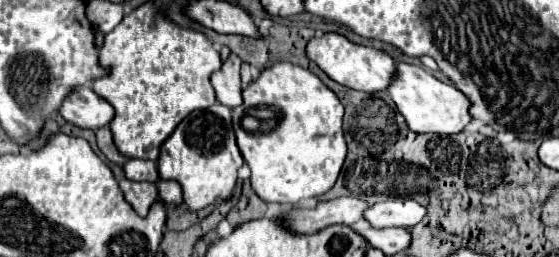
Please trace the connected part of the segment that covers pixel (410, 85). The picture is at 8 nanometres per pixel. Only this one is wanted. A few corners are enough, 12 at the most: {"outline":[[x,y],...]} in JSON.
{"outline":[[397,62],[391,94],[417,134],[459,134],[469,98]]}

